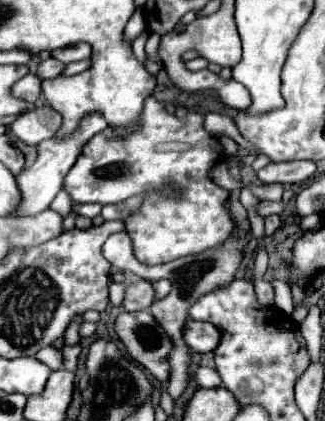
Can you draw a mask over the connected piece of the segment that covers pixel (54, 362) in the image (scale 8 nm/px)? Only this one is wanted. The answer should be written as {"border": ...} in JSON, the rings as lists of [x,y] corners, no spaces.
{"border":[[[45,346],[39,350],[39,354],[35,356],[37,360],[41,360],[43,364],[47,364],[51,370],[59,370],[63,368],[63,356],[61,356],[61,350],[53,348],[53,346]]]}

